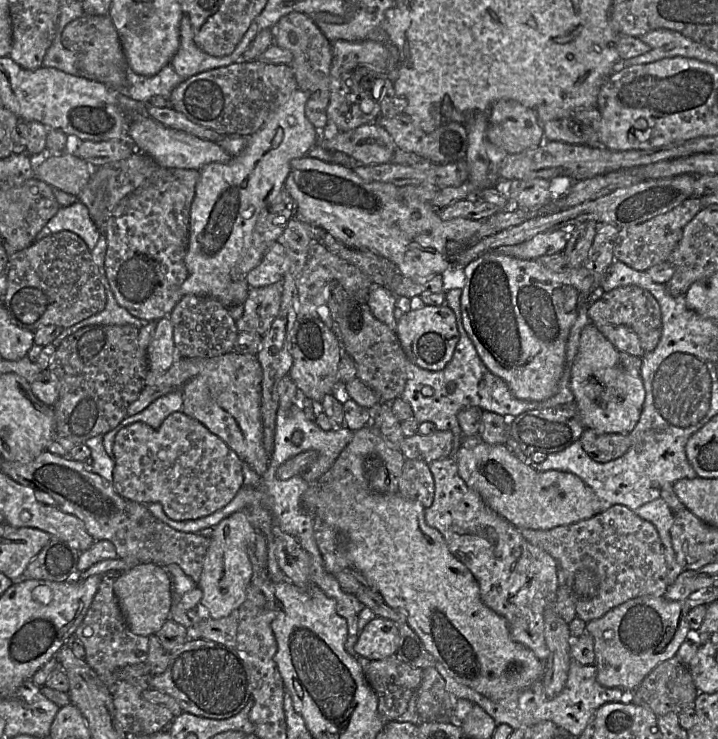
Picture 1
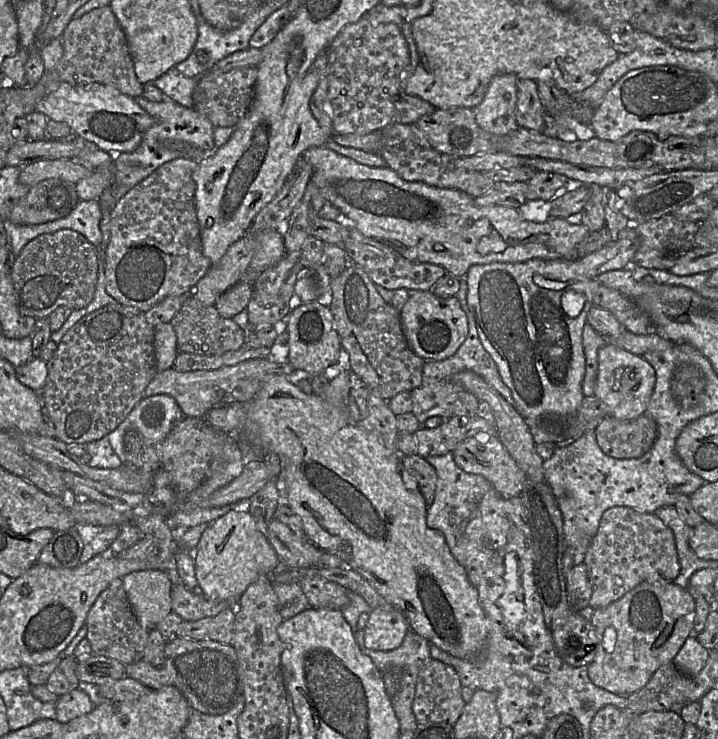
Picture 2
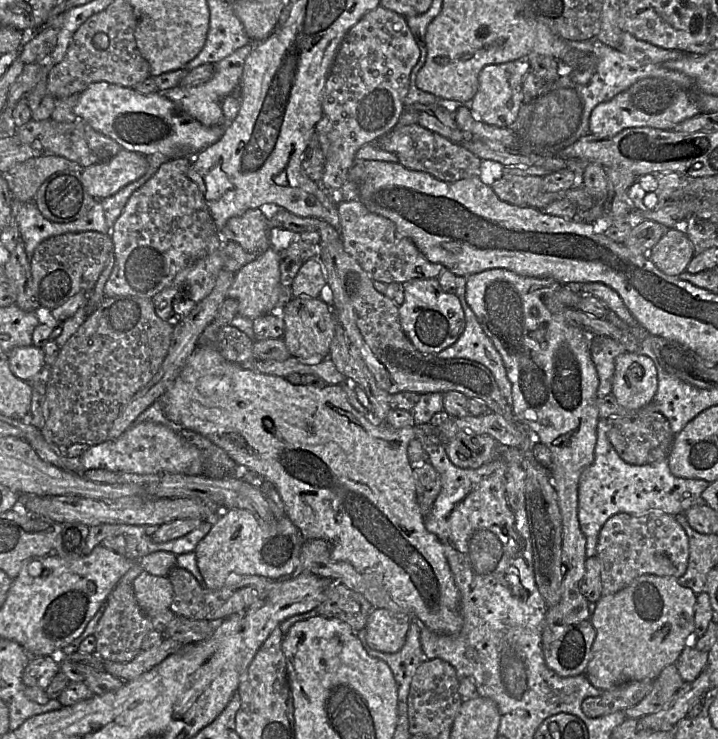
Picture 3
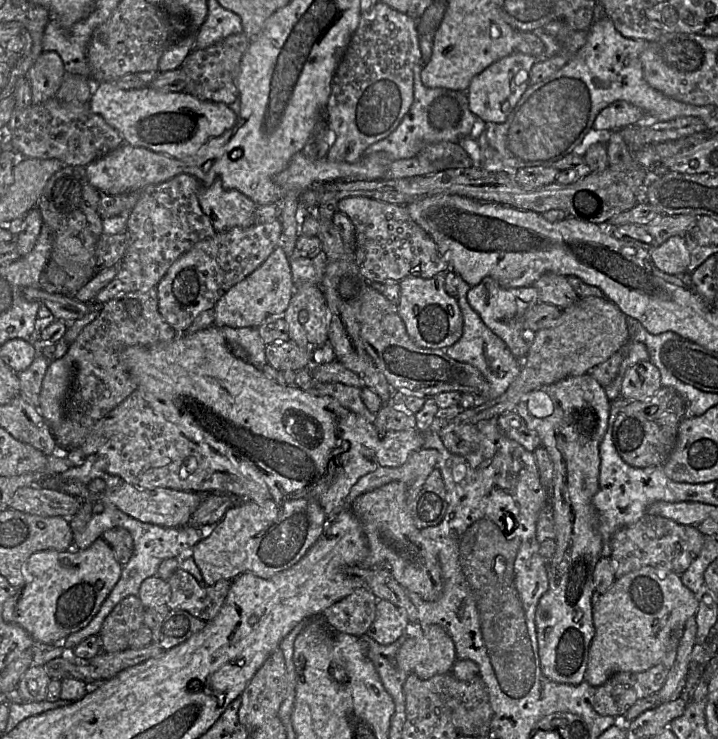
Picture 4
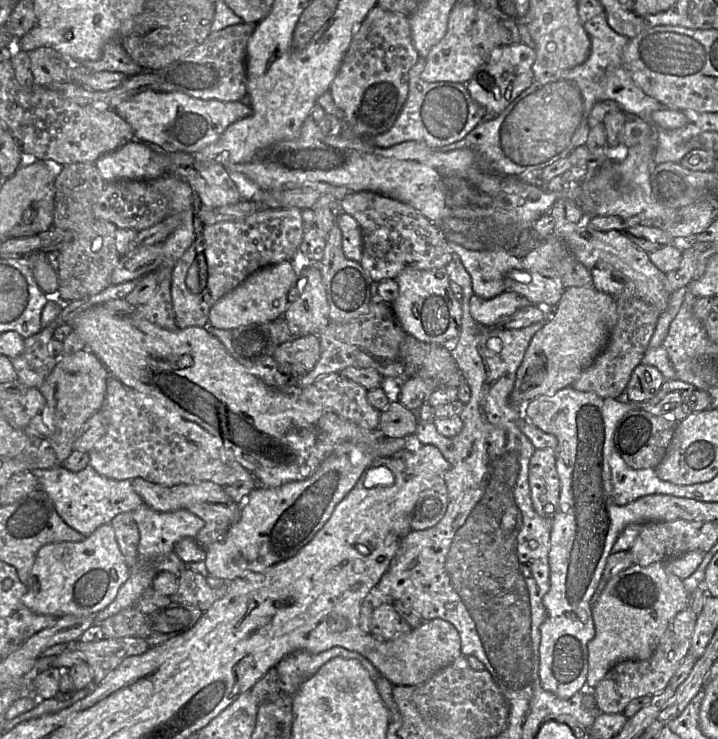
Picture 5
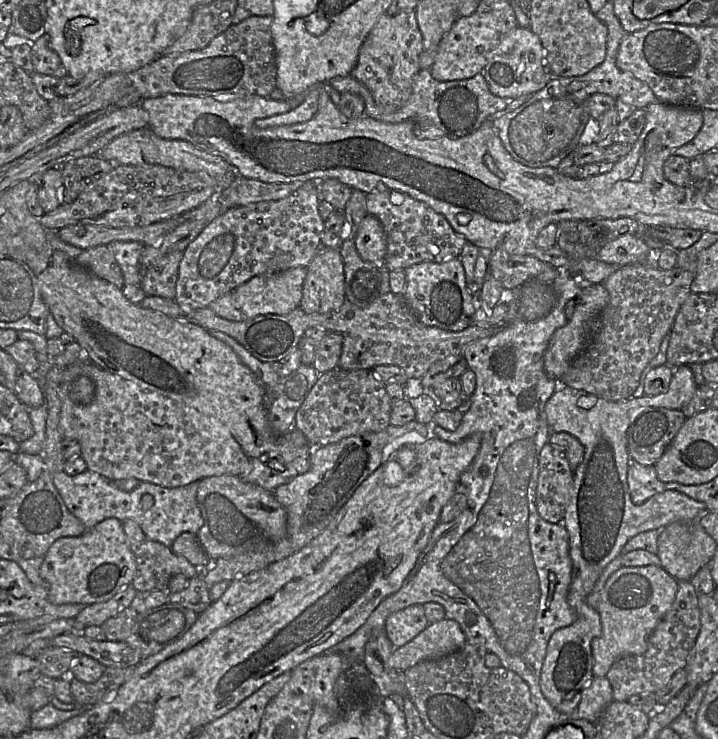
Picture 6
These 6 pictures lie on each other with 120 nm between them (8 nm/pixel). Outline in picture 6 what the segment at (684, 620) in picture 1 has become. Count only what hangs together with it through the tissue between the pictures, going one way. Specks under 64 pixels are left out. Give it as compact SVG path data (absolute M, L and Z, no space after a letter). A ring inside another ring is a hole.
M661 566L622 567L610 576L601 593L597 611L602 634L591 642L593 676L604 677L611 666L627 655L642 655L648 637L671 609L679 582Z

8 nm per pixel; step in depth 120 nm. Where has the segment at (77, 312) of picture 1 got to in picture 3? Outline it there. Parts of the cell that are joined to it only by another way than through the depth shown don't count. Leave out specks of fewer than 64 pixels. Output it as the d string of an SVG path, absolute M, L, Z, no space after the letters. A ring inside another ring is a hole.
M94 231L61 234L41 242L29 262L33 297L39 307L53 310L80 291L90 293L113 249L109 234Z

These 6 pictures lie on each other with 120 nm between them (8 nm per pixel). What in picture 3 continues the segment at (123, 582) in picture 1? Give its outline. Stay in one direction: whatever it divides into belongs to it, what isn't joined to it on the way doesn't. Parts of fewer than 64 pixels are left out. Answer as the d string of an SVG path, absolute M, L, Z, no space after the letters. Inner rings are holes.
M143 572L135 578L132 587L139 606L149 618L153 618L171 605L173 586L167 576Z

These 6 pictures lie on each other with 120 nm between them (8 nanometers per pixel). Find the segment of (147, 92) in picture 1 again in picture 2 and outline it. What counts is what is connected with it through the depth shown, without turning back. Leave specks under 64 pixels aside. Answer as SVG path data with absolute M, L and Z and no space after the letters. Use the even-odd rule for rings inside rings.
M172 67L151 83L176 103L185 107L193 106L192 94L197 83L196 78L186 77Z

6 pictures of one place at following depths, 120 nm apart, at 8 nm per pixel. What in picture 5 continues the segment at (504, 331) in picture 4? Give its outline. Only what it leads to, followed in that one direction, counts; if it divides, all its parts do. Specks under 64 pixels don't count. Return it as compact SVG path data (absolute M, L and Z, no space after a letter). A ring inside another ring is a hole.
M505 291L494 298L483 299L474 294L470 299L470 313L484 327L495 327L501 318L508 318L530 302L518 293Z

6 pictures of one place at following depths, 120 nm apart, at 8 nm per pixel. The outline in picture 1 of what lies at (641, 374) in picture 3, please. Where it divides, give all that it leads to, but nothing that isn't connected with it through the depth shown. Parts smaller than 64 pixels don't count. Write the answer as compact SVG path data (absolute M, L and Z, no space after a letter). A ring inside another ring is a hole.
M590 322L580 334L575 360L571 366L570 388L586 429L602 433L629 434L636 426L643 410L646 392L640 374L631 374L620 363L619 350Z

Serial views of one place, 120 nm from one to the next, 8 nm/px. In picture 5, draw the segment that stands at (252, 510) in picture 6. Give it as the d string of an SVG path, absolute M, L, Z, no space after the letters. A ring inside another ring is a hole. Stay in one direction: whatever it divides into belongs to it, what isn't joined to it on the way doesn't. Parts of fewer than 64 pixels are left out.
M142 478L131 480L132 487L144 504L155 511L171 512L186 509L204 521L204 526L195 536L196 542L203 548L222 539L229 527L238 519L241 504L233 501L224 488L210 481L192 484L164 486Z

